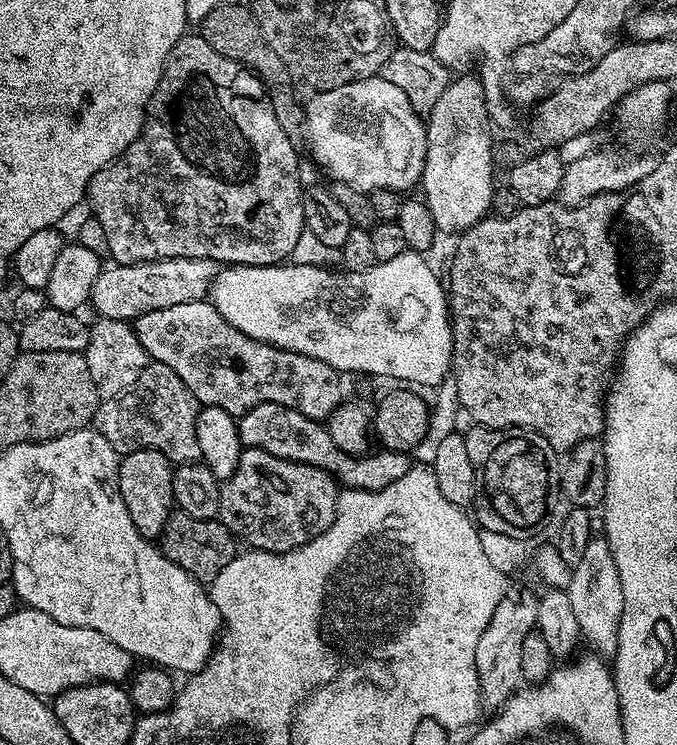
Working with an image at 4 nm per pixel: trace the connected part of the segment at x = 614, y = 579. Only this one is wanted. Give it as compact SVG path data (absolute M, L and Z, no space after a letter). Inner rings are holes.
M593 535L578 566L572 568L572 577L566 589L570 598L570 607L578 617L580 635L585 645L589 644L591 651L601 658L615 657L618 646L618 626L624 613L624 595L622 594L622 578L618 578L618 566L614 566L614 554L610 550L603 535Z

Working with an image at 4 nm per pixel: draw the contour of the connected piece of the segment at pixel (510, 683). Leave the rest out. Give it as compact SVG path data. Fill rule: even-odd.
M522 592L518 596L505 596L495 607L490 622L478 640L475 650L475 668L479 676L481 707L489 712L497 712L519 691L523 683L522 645L535 629L537 622L537 593Z

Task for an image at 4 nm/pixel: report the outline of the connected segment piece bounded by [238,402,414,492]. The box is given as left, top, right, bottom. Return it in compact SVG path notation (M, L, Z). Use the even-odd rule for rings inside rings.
M266 402L262 406L254 406L254 410L244 413L239 417L240 425L240 442L244 448L261 448L270 454L274 454L278 458L286 458L294 462L302 462L306 466L318 466L322 470L326 470L332 475L337 485L344 488L357 488L358 490L382 490L386 486L390 486L390 482L398 482L398 478L402 478L414 466L413 457L407 452L389 452L382 450L373 454L365 454L363 456L351 456L346 454L346 450L334 443L334 438L330 438L327 427L319 420L311 420L306 418L306 414L302 414L298 410L294 410L290 406L282 406L274 402Z

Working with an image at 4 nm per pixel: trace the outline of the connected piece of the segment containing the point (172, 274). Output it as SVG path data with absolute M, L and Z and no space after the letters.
M170 258L169 260L151 260L145 264L117 264L112 268L101 267L98 282L94 282L91 307L96 307L96 316L106 320L135 321L136 317L150 310L162 310L166 306L182 306L182 302L194 302L205 299L216 283L217 261L202 258Z

